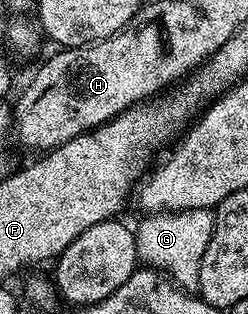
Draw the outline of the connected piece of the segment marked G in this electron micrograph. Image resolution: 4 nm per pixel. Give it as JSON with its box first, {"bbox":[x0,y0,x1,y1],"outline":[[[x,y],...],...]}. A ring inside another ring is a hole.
{"bbox":[134,207,215,288],"outline":[[[203,207],[189,211],[148,213],[143,218],[140,228],[137,226],[134,231],[139,262],[153,269],[163,269],[169,279],[182,281],[185,288],[198,288],[202,253],[206,253],[206,245],[210,245],[210,237],[214,233],[215,214],[209,208]]]}

